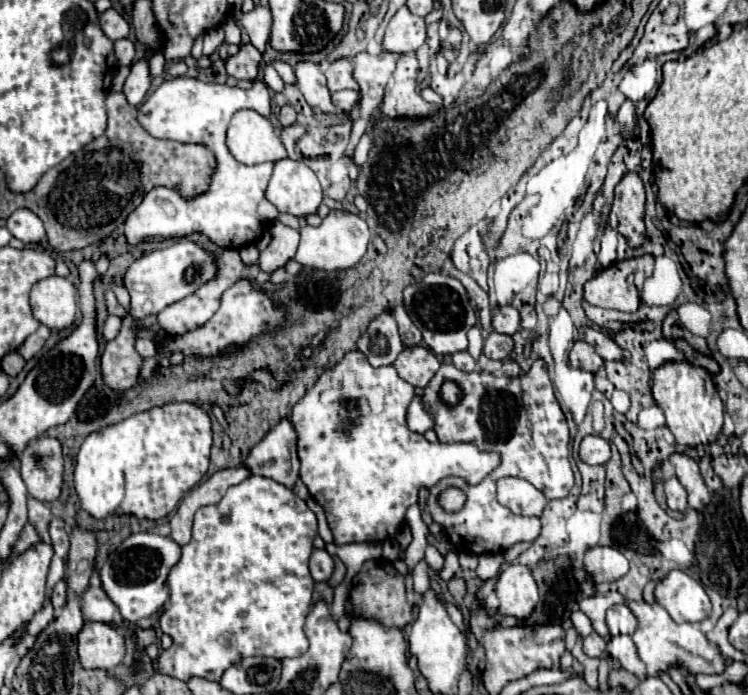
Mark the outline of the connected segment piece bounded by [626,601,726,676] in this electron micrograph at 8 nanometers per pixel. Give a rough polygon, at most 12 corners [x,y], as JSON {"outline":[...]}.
{"outline":[[626,604],[650,676],[678,664],[692,674],[724,672],[722,652],[694,624],[658,604]]}

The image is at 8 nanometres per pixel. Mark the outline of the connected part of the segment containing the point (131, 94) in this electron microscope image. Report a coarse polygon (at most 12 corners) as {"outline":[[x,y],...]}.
{"outline":[[146,52],[132,66],[124,84],[124,96],[132,106],[142,104],[152,76]]}

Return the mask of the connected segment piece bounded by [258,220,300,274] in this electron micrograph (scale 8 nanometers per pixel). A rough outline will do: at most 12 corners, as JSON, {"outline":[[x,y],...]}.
{"outline":[[272,222],[260,270],[272,274],[294,258],[298,230]]}

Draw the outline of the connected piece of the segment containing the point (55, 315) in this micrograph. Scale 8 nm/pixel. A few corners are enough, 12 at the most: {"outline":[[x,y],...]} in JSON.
{"outline":[[48,276],[32,286],[30,306],[48,328],[74,322],[76,288]]}

